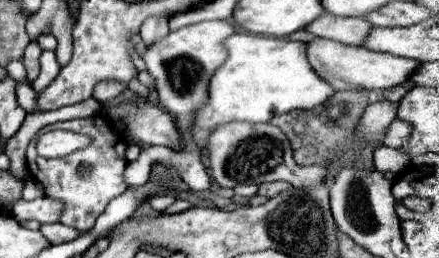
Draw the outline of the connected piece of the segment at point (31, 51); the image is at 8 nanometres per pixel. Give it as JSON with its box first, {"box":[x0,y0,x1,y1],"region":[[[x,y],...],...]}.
{"box":[23,42,41,82],"region":[[[31,42],[25,48],[25,54],[23,54],[23,64],[25,64],[25,70],[27,70],[27,78],[31,82],[39,76],[39,56],[41,56],[39,44],[37,42]]]}

